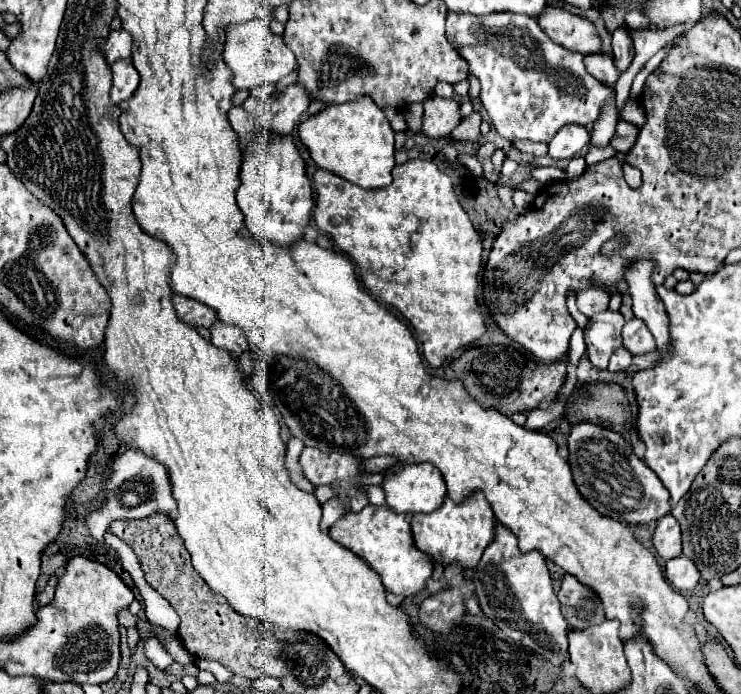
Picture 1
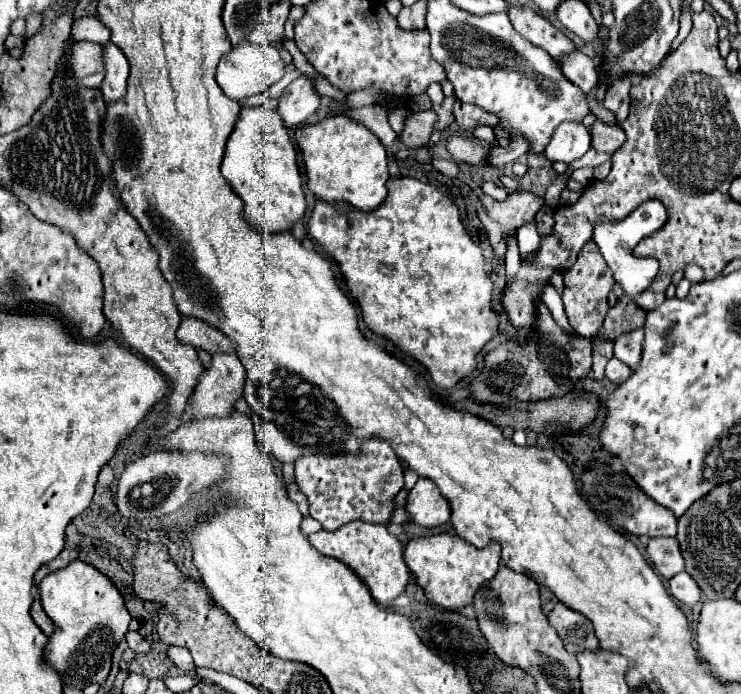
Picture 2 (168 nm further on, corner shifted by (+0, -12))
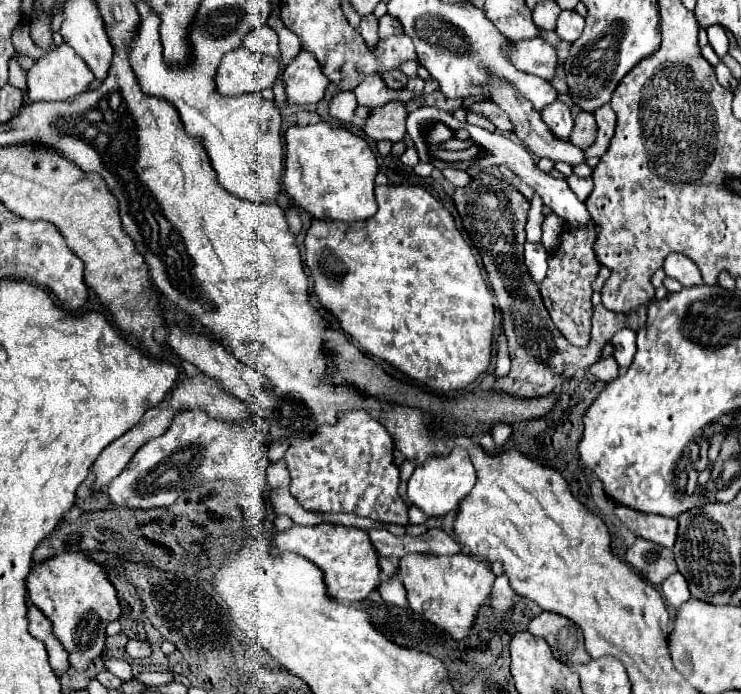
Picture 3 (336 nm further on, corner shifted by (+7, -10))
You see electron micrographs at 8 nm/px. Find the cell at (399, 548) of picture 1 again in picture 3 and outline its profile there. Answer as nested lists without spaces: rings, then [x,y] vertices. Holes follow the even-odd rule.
[[[317,524],[317,526],[293,526],[285,532],[279,532],[273,544],[273,554],[283,550],[301,554],[317,564],[325,574],[327,592],[331,598],[339,602],[361,602],[369,596],[369,592],[377,590],[381,584],[381,566],[379,554],[365,530],[347,528],[341,524]]]

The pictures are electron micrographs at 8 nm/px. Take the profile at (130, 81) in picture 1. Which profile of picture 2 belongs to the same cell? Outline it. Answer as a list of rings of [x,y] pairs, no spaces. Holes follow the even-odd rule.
[[[104,42],[104,68],[106,68],[106,76],[104,82],[100,86],[104,100],[118,100],[118,96],[124,96],[124,88],[126,88],[126,80],[128,80],[128,60],[122,54],[122,50],[112,44],[112,42]]]

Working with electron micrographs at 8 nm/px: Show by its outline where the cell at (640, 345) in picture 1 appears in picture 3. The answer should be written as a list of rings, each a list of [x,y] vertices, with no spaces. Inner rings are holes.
[[[623,328],[613,336],[613,356],[621,368],[629,368],[636,353],[636,333],[629,328]]]

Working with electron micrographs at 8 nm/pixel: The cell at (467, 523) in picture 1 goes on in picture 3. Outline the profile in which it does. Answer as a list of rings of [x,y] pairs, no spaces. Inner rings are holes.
[[[407,554],[399,560],[399,578],[407,590],[411,610],[423,614],[429,622],[447,630],[455,640],[463,640],[473,626],[473,618],[489,598],[495,574],[485,560],[475,560],[471,554]]]

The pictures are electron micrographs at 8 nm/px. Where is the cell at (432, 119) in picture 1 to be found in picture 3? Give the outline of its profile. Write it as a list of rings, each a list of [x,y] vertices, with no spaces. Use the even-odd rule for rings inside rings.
[[[389,102],[381,108],[373,108],[371,116],[365,120],[365,134],[373,140],[391,140],[399,142],[405,138],[405,102]]]

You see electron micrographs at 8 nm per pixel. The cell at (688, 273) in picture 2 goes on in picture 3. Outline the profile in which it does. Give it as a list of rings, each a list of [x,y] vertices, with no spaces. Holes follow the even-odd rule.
[[[669,254],[665,258],[663,270],[667,276],[679,280],[683,286],[699,286],[703,284],[701,272],[697,270],[697,266],[693,266],[691,258],[685,258],[681,254]]]

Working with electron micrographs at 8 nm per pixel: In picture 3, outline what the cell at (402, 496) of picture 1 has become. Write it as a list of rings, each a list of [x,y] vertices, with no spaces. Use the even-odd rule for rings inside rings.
[[[455,448],[453,454],[445,458],[431,458],[431,462],[427,460],[423,466],[417,466],[407,482],[407,496],[413,502],[413,506],[417,506],[425,516],[437,518],[451,512],[457,506],[457,502],[465,494],[469,494],[473,484],[475,484],[475,468],[469,462],[469,454],[461,448]]]

